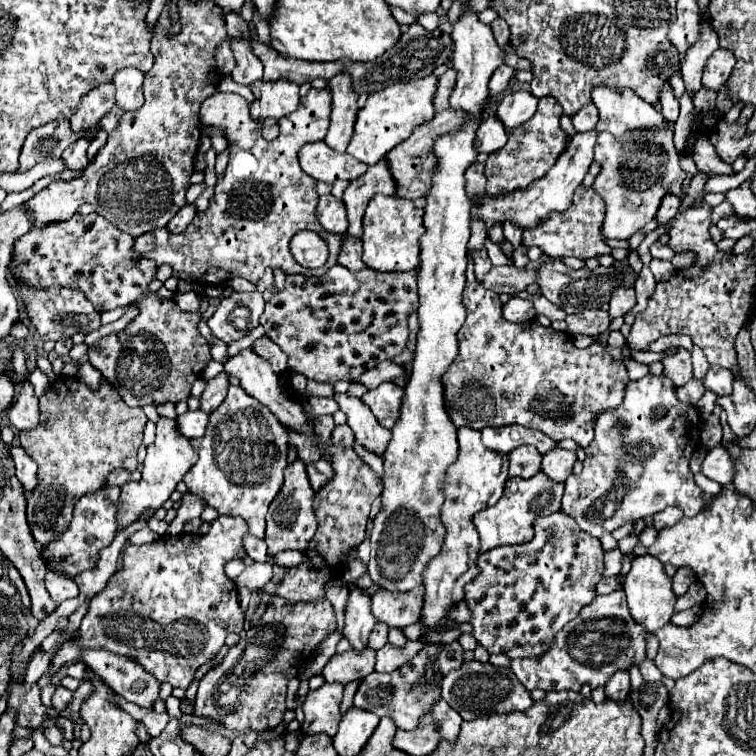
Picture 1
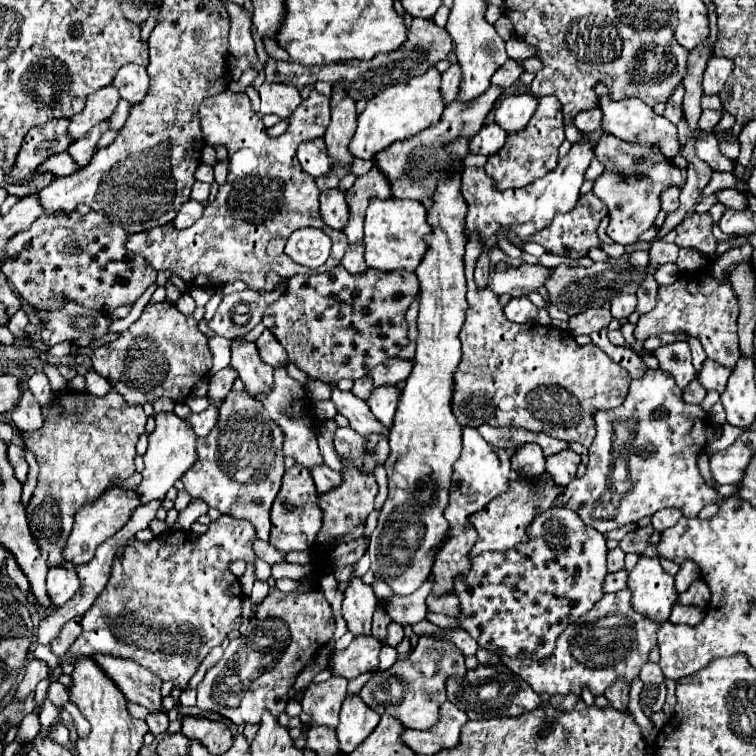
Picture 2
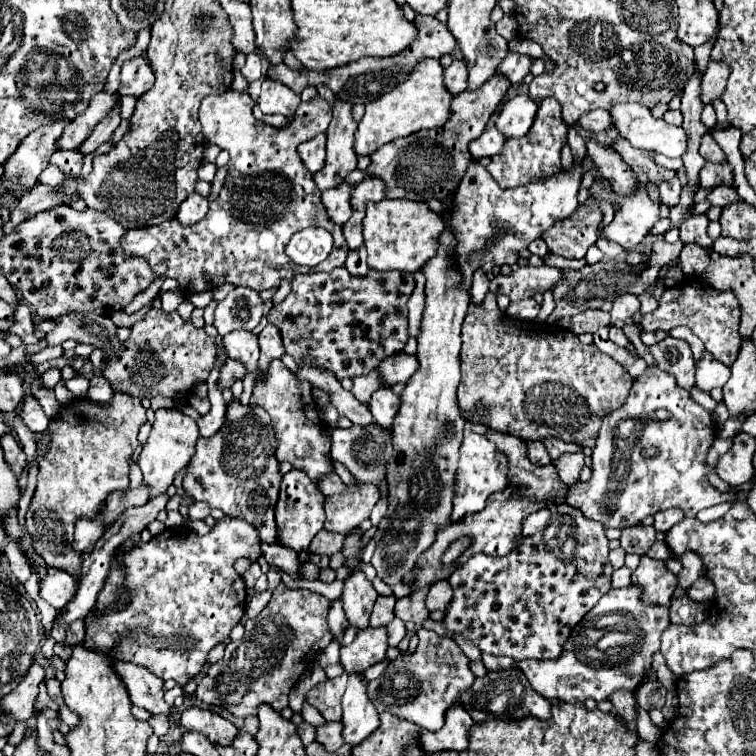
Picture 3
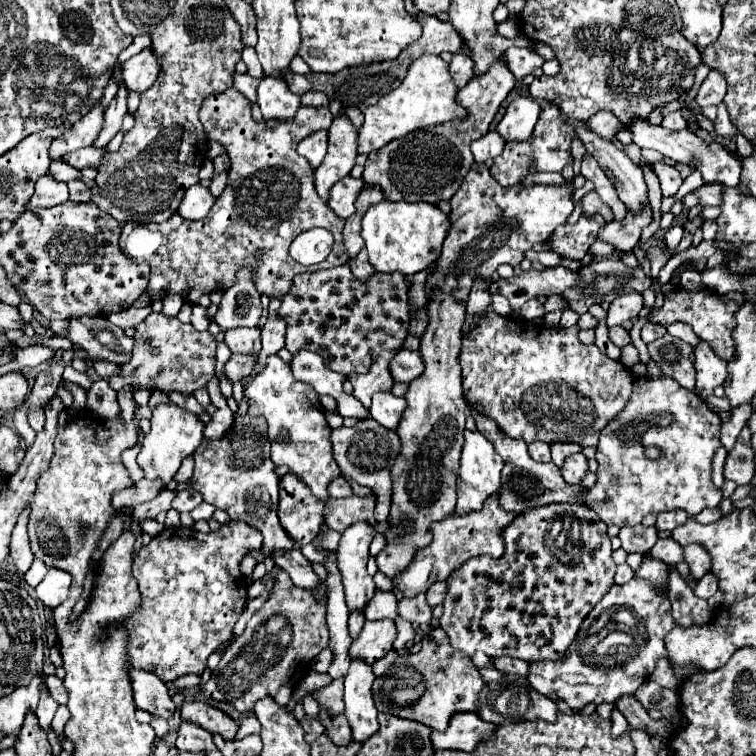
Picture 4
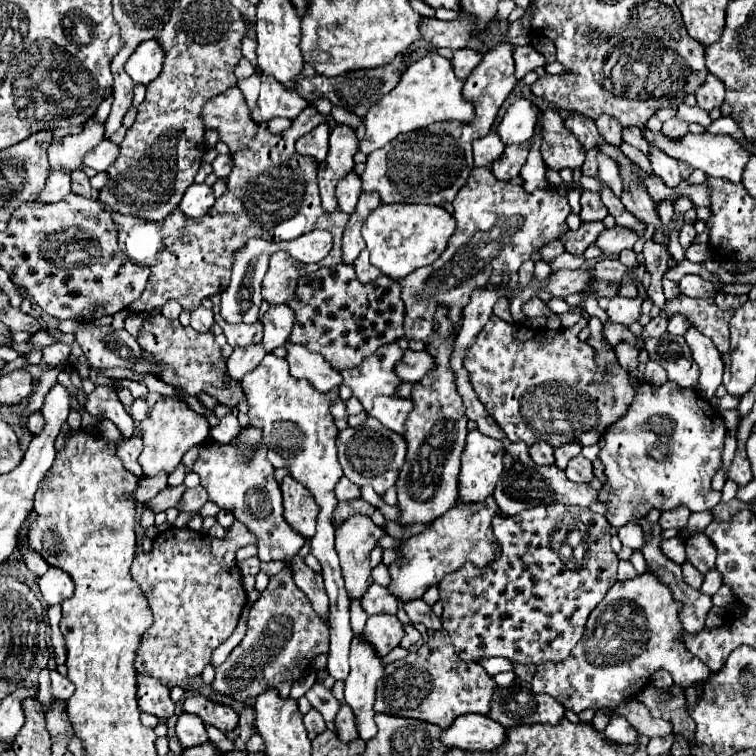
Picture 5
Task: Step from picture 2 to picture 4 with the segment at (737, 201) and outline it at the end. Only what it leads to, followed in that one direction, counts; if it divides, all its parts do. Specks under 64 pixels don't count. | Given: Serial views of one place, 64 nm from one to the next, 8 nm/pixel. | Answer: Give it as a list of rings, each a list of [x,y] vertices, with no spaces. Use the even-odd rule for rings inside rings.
[[[710,184],[710,186],[700,186],[694,190],[694,194],[698,196],[700,206],[720,206],[720,196],[722,196],[722,188],[718,184]]]

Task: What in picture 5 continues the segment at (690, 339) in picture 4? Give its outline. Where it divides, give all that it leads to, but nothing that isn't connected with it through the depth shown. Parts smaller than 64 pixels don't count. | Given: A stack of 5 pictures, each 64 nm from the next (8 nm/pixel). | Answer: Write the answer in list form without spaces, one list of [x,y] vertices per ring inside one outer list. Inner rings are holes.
[[[674,314],[672,318],[670,318],[670,324],[668,324],[668,332],[672,332],[672,334],[684,334],[686,330],[688,330],[688,320],[686,320],[686,316],[682,316],[682,314]]]

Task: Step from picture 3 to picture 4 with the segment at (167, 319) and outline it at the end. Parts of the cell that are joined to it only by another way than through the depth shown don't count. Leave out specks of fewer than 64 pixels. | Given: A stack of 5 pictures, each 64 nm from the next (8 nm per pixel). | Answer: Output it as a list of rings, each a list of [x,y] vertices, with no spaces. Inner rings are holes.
[[[162,312],[150,314],[144,322],[136,326],[134,334],[134,356],[122,372],[110,378],[110,386],[114,390],[122,390],[124,386],[142,386],[142,388],[158,388],[162,392],[182,392],[184,396],[194,394],[198,388],[204,388],[210,378],[216,374],[216,340],[210,332],[198,332],[192,324],[182,324],[178,318],[168,318]]]

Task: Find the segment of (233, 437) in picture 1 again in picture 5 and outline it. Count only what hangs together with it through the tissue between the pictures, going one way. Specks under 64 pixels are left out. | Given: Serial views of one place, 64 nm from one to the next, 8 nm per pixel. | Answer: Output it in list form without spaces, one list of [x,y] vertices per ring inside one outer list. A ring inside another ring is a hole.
[[[242,428],[242,434],[230,444],[204,442],[198,460],[194,462],[194,472],[200,476],[200,484],[208,490],[212,502],[220,508],[228,508],[236,520],[246,524],[248,530],[258,534],[258,558],[262,562],[270,562],[276,558],[284,558],[290,562],[296,552],[306,544],[302,534],[296,534],[292,526],[288,526],[282,506],[282,490],[274,480],[274,468],[266,460],[266,448],[260,444],[258,428]]]

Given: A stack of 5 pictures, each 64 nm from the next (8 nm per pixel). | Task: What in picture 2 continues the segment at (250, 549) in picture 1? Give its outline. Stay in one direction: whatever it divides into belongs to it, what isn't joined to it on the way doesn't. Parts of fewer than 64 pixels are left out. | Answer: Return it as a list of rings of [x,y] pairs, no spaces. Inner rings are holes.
[[[264,540],[254,542],[254,552],[256,552],[258,558],[266,560],[268,564],[284,564],[284,562],[286,562],[286,560],[284,560],[284,558],[286,558],[286,552],[270,546],[270,542],[264,542]]]

